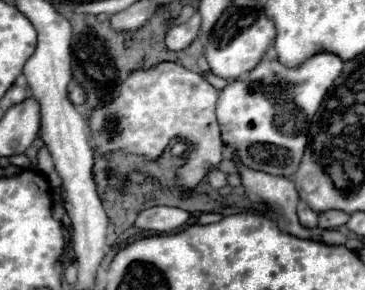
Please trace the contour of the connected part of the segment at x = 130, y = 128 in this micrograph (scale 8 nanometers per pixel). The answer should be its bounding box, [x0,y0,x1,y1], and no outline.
[89,62,223,192]

